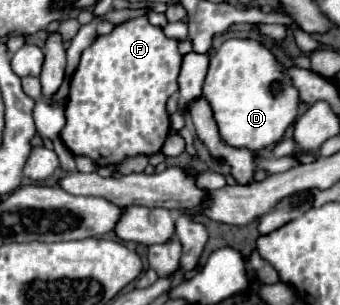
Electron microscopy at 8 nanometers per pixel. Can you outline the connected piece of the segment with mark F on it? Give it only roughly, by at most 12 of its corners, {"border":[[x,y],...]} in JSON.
{"border":[[148,16],[82,52],[62,140],[98,166],[160,152],[178,40]]}

